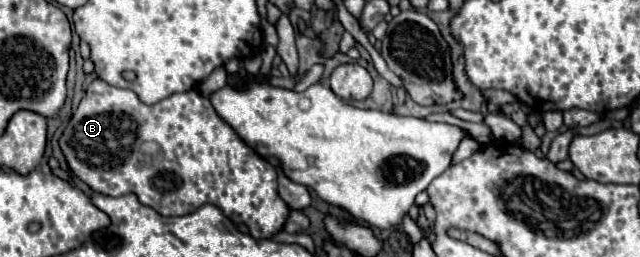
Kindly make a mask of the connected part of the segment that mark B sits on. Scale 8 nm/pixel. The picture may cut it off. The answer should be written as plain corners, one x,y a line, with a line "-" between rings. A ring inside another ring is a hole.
96,78
64,128
60,148
66,154
72,172
86,182
92,192
106,196
124,196
132,192
138,196
140,204
154,208
162,216
186,216
204,204
214,204
234,224
246,224
254,238
272,238
284,228
290,214
290,208
278,196
276,170
244,144
242,138
218,116
210,100
196,90
172,94
148,106
142,104
132,90
116,88

